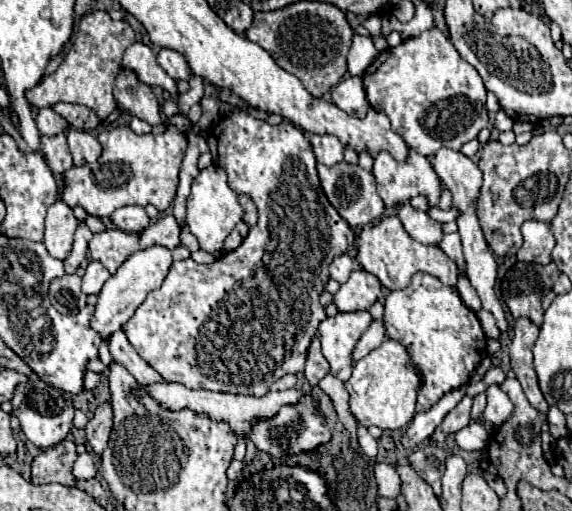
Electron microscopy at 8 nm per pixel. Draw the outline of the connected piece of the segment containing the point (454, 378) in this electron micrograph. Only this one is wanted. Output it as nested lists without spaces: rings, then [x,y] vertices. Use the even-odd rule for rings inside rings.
[[[417,273],[405,289],[389,293],[389,297],[385,299],[383,323],[385,323],[385,335],[407,347],[409,359],[421,375],[423,387],[419,387],[417,391],[417,405],[415,405],[417,413],[429,411],[445,393],[463,387],[475,373],[477,365],[487,357],[487,337],[479,325],[477,315],[463,305],[457,289],[443,285],[441,281],[437,281],[437,277],[427,273]]]

